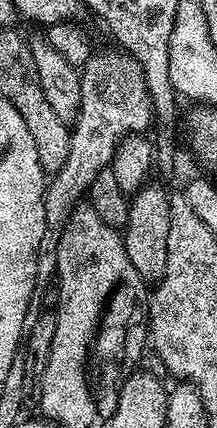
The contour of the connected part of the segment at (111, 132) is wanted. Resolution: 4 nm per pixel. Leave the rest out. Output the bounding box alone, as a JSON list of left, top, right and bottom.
[24,50,155,331]

